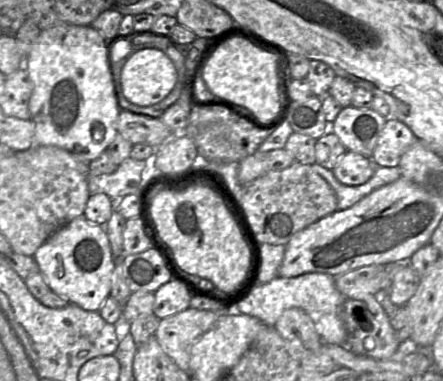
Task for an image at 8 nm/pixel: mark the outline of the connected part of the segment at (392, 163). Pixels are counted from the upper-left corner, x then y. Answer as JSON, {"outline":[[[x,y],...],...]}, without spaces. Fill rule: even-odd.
{"outline":[[[389,119],[379,136],[371,160],[375,166],[396,167],[402,154],[418,140],[398,119]]]}

